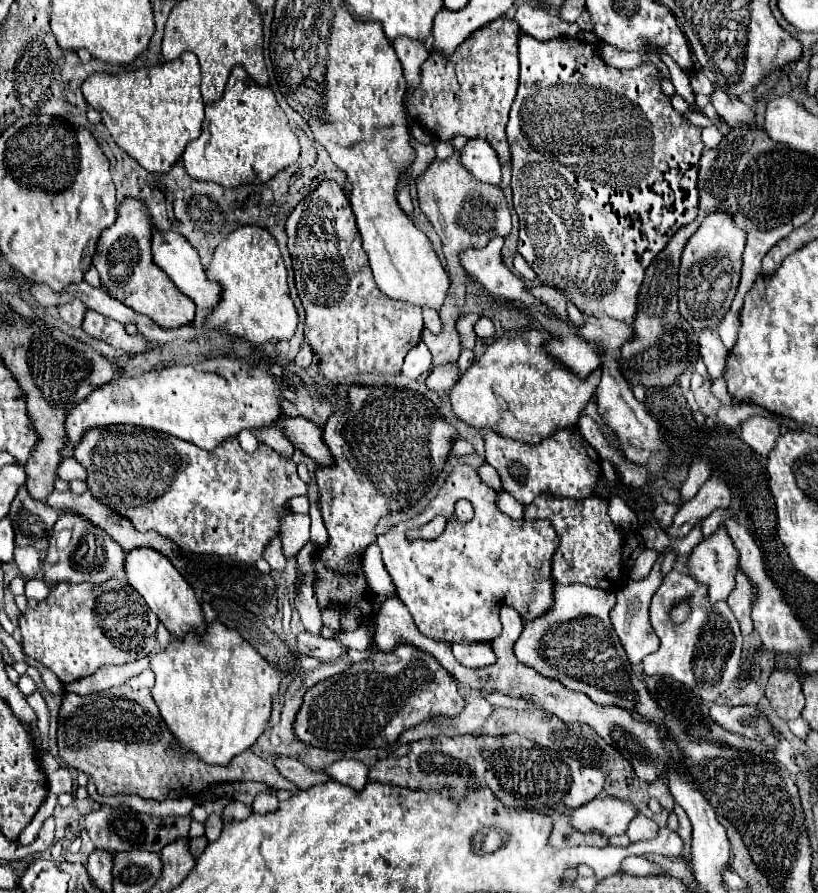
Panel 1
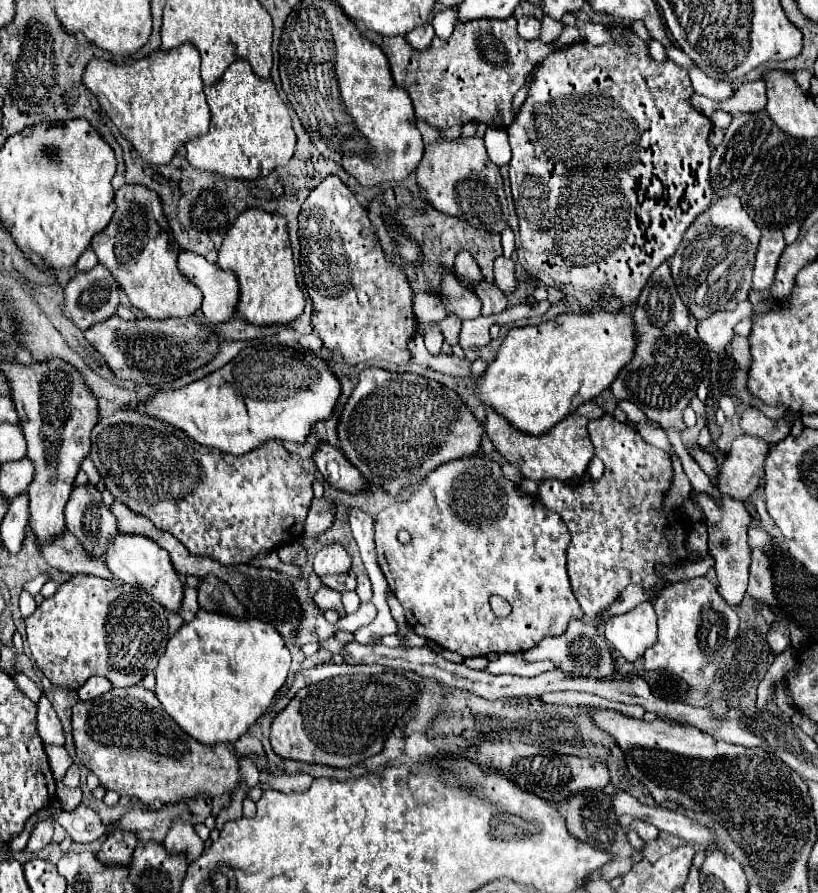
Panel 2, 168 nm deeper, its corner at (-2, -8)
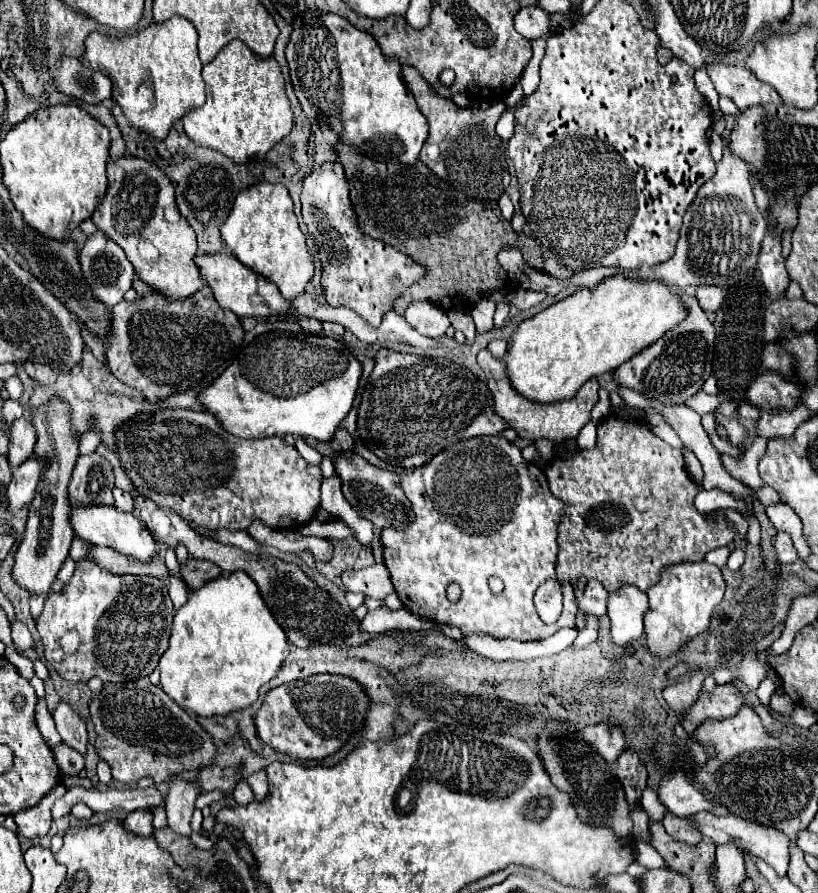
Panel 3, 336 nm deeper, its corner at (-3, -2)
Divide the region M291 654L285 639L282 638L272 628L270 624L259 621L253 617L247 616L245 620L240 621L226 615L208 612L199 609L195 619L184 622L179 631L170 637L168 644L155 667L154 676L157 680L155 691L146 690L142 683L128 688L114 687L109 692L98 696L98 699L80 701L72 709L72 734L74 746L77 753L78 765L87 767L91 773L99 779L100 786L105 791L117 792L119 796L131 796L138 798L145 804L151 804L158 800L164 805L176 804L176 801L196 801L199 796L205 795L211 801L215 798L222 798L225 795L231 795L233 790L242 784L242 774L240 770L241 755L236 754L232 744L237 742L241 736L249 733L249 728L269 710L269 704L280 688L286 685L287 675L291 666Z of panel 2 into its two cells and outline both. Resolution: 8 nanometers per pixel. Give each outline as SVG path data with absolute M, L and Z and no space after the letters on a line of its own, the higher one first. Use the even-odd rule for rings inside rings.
M199 609L195 619L184 622L170 637L155 667L157 680L154 694L173 721L199 744L216 746L234 744L269 710L269 704L280 688L286 685L291 654L285 639L270 624L247 616L240 621L226 615Z
M142 683L128 688L114 687L98 699L80 701L72 709L72 734L78 765L87 767L99 779L105 791L117 792L119 796L138 798L145 804L158 800L164 805L176 801L196 801L205 795L211 801L231 795L242 784L241 755L230 744L206 746L191 739L157 700L154 692L146 690Z

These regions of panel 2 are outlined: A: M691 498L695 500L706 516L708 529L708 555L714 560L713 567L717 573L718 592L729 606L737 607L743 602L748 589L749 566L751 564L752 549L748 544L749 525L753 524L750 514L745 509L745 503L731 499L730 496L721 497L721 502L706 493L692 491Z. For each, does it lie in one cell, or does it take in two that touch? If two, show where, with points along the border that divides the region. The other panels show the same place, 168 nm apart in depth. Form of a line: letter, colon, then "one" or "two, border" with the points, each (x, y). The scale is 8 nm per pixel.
A: one

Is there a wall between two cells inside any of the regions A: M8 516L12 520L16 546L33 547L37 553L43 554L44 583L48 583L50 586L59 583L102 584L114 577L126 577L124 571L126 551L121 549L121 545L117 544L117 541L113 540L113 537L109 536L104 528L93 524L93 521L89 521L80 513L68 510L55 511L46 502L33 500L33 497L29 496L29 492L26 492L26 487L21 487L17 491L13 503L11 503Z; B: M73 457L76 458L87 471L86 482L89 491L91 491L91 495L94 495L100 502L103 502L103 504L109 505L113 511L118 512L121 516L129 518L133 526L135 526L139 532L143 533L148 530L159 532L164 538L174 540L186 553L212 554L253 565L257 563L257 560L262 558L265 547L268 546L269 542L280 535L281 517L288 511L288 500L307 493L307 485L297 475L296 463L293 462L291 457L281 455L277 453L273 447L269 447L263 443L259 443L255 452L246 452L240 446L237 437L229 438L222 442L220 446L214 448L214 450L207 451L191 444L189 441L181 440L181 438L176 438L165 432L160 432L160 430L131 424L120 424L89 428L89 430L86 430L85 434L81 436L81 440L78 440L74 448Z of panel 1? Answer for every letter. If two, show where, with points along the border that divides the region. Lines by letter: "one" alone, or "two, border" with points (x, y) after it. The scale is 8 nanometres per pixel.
A: two, border (59, 512), (48, 539), (48, 547), (42, 553)
B: one

